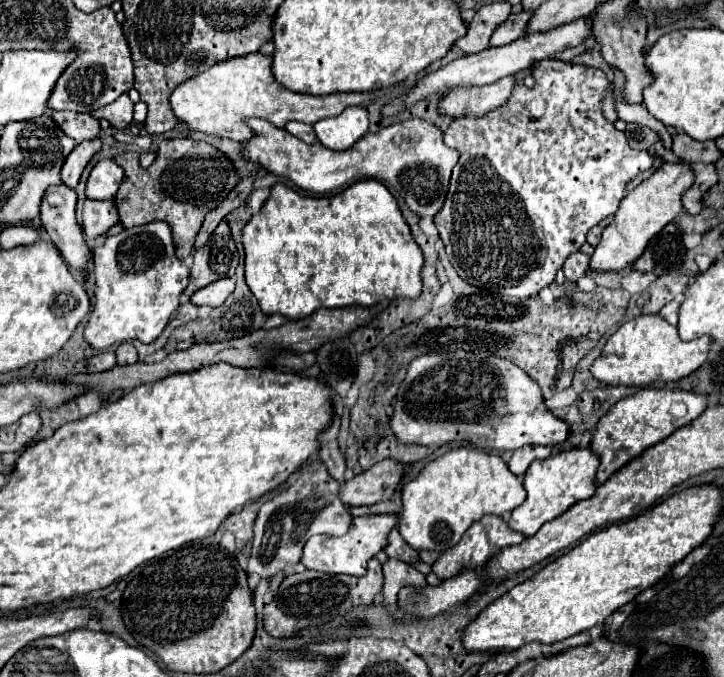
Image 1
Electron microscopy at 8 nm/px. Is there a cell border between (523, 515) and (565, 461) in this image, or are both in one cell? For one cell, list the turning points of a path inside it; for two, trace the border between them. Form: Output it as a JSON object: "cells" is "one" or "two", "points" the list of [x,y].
{"cells":"one","points":[[544,484]]}

